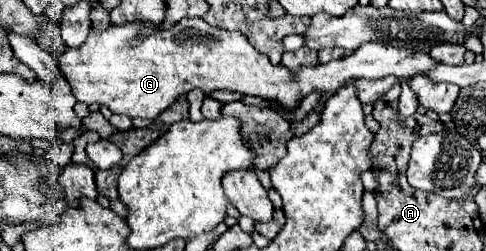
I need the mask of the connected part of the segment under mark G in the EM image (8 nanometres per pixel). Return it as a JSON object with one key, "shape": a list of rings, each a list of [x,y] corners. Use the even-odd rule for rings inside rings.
{"shape":[[[137,18],[125,25],[112,24],[107,32],[101,34],[91,30],[81,48],[67,50],[57,58],[63,76],[69,80],[73,96],[79,102],[105,104],[115,114],[155,120],[179,96],[199,88],[205,94],[229,90],[275,100],[285,108],[297,108],[311,92],[335,94],[341,86],[359,78],[383,78],[389,74],[395,74],[397,78],[415,76],[427,72],[435,64],[429,54],[369,42],[341,60],[289,70],[283,64],[271,64],[271,60],[255,50],[241,32],[213,28],[201,18],[183,18],[173,28],[155,29],[153,34],[139,38],[143,25],[152,24]],[[140,39],[139,46],[131,48],[131,42]]]}

